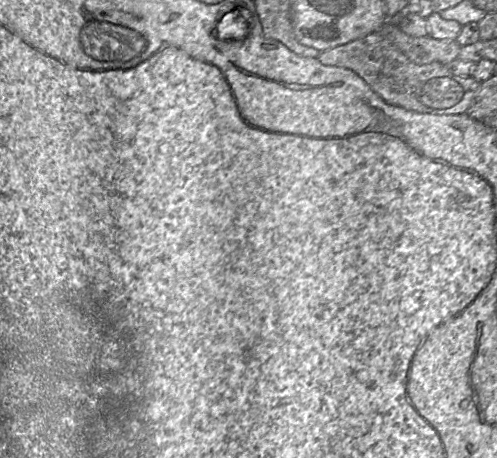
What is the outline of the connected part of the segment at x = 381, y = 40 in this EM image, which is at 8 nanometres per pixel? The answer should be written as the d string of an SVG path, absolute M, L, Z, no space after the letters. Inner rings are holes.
M379 32L320 52L317 59L324 65L354 71L387 103L422 113L466 113L480 85L480 82L471 76L453 74L439 62L423 65L413 63Z

